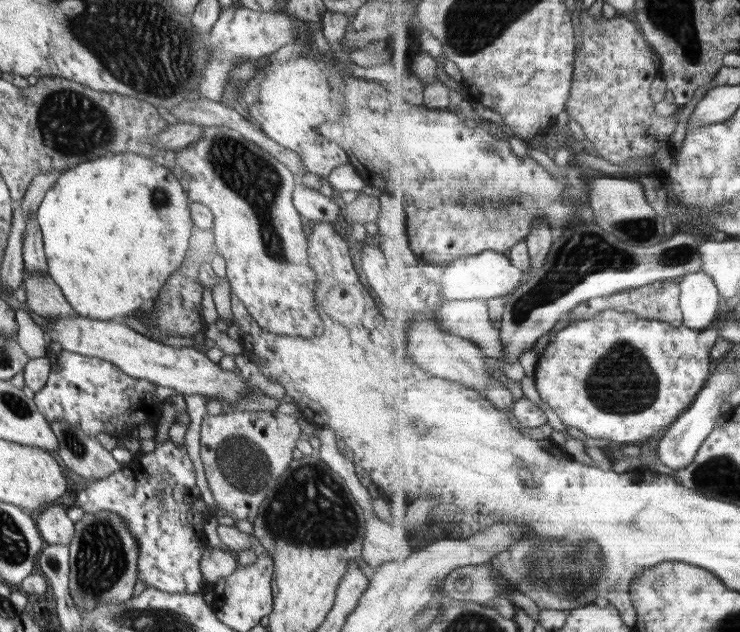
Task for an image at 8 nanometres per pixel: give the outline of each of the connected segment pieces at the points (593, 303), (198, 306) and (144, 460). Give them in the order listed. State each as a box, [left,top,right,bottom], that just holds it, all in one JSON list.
[[571,279,686,327],[130,273,206,339],[78,440,209,594]]

